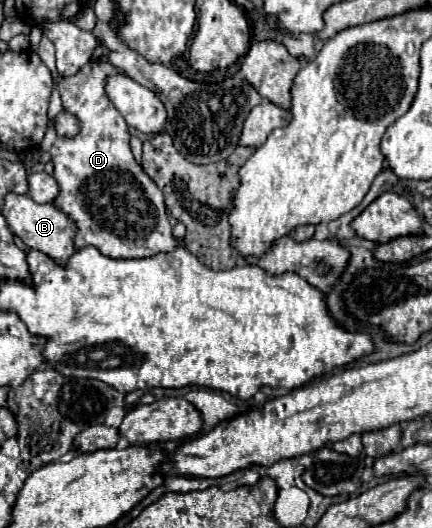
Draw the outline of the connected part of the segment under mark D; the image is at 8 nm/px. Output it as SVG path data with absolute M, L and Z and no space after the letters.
M89 61L83 69L79 69L77 75L59 79L59 93L61 93L63 107L73 115L77 115L77 119L81 121L81 131L75 137L57 137L57 141L51 147L51 161L55 165L53 177L57 179L59 185L59 195L55 197L53 205L59 211L63 211L69 219L73 219L73 223L77 225L77 233L75 233L77 249L85 245L93 245L111 259L141 259L163 251L173 251L181 243L171 233L169 215L163 203L161 189L135 161L129 147L127 123L105 95L105 79L113 73L121 73L121 71L109 63Z

